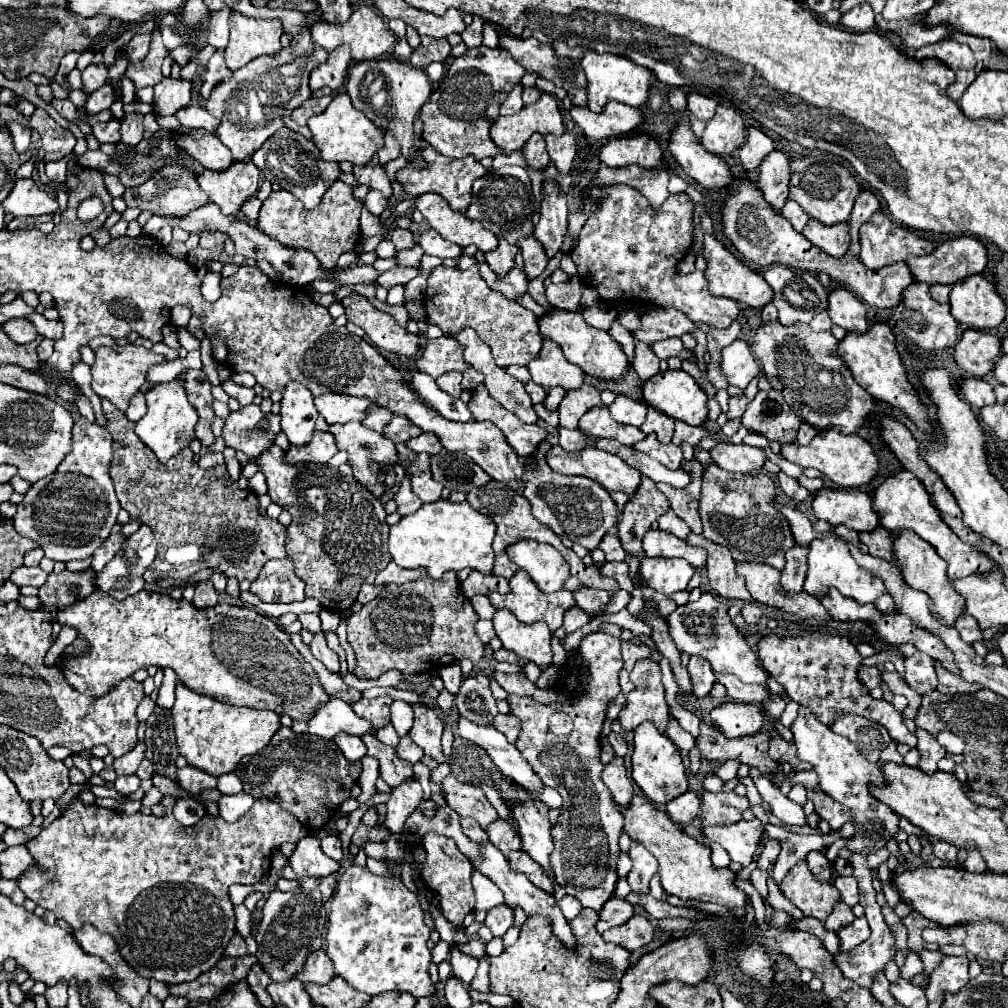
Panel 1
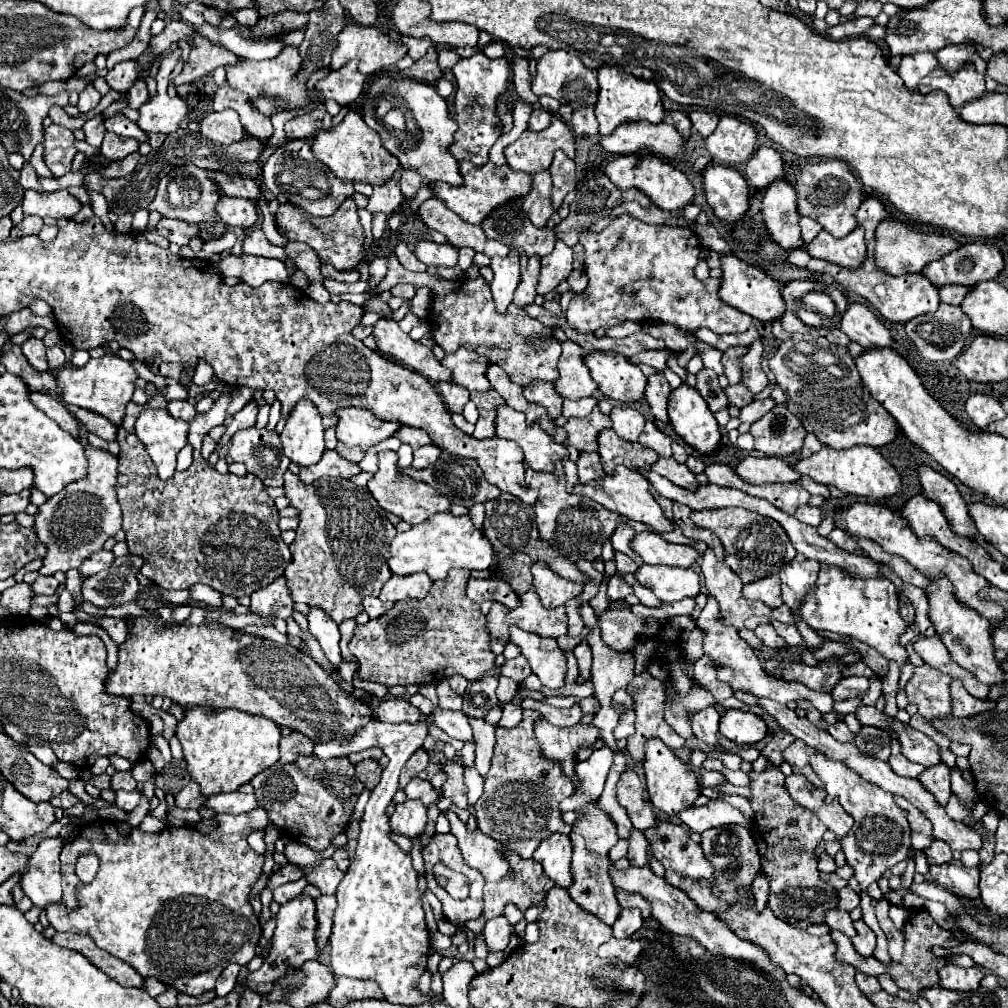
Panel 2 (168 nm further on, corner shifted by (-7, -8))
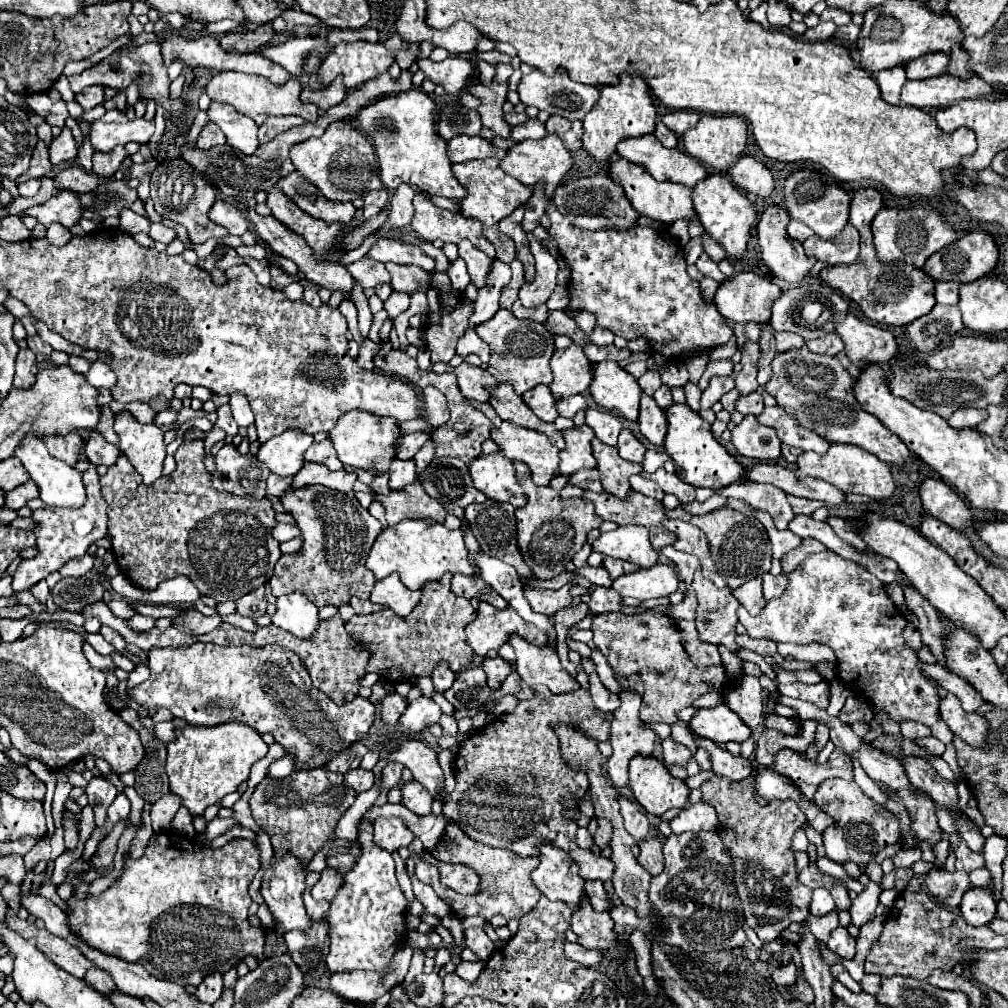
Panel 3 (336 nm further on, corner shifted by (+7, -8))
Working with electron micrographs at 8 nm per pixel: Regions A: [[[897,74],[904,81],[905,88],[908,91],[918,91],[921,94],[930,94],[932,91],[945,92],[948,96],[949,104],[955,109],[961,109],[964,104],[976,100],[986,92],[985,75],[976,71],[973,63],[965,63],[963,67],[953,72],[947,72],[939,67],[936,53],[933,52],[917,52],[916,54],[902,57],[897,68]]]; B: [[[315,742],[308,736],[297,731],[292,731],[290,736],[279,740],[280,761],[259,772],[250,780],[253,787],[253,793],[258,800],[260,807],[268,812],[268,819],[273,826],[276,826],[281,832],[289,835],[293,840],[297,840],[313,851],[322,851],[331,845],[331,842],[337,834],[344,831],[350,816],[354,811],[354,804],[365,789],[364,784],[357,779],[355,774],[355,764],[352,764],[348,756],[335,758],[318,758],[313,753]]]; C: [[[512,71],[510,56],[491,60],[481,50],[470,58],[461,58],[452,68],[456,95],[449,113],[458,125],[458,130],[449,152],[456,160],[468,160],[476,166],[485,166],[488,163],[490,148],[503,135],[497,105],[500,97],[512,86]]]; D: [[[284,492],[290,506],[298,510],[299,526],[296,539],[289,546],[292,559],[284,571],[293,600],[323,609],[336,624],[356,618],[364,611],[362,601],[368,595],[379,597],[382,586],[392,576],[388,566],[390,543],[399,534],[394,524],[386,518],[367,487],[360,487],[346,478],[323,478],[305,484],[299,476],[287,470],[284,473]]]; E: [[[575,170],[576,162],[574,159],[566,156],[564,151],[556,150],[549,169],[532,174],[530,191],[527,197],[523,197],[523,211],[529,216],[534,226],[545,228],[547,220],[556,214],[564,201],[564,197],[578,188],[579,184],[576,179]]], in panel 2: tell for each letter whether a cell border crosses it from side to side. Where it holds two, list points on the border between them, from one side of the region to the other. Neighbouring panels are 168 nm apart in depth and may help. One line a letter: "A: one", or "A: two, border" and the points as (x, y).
A: two, border (938, 67), (936, 66), (918, 83), (917, 89)
B: two, border (312, 753), (299, 753), (292, 761), (285, 764), (280, 761)
C: one
D: one
E: two, border (549, 169), (552, 182), (551, 203), (555, 212)

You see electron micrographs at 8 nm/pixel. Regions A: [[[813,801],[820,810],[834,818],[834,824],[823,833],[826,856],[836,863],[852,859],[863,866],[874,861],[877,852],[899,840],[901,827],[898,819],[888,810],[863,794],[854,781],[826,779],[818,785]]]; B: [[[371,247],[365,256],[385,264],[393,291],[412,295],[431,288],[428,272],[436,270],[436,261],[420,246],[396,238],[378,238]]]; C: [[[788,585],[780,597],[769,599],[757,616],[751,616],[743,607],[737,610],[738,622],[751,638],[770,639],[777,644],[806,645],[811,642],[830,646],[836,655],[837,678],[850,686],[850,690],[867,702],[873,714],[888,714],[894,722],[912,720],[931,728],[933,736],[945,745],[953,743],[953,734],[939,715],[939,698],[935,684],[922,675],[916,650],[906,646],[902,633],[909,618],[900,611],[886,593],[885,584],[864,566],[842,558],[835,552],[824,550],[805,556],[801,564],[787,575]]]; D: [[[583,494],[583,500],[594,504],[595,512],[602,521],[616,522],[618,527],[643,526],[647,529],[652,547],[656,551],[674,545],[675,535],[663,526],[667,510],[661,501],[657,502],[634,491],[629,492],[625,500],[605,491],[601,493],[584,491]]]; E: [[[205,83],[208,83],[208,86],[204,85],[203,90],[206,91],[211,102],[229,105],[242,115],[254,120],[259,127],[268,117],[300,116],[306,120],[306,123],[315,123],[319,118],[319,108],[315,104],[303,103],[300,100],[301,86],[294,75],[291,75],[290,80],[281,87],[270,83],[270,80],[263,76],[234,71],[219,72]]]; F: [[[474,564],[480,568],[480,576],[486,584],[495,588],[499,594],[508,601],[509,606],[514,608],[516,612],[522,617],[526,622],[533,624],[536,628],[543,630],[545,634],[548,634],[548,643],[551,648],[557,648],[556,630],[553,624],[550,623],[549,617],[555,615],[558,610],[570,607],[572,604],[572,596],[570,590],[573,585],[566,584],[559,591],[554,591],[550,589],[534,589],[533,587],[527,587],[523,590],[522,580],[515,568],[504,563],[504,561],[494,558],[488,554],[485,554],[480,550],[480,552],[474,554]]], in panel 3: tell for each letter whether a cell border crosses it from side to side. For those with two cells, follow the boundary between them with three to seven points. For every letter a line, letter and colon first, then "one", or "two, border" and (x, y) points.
A: one
B: two, border (385, 264), (388, 261), (412, 264), (421, 267), (427, 272)
C: one
D: one
E: one
F: two, border (523, 590), (523, 597), (531, 609), (548, 617)

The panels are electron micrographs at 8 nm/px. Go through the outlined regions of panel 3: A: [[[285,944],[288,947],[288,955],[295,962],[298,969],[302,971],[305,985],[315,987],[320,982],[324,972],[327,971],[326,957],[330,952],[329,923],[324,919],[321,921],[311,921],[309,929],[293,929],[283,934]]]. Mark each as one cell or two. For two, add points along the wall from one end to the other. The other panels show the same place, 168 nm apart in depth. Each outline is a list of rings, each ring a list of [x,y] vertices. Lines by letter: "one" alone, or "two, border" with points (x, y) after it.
A: one

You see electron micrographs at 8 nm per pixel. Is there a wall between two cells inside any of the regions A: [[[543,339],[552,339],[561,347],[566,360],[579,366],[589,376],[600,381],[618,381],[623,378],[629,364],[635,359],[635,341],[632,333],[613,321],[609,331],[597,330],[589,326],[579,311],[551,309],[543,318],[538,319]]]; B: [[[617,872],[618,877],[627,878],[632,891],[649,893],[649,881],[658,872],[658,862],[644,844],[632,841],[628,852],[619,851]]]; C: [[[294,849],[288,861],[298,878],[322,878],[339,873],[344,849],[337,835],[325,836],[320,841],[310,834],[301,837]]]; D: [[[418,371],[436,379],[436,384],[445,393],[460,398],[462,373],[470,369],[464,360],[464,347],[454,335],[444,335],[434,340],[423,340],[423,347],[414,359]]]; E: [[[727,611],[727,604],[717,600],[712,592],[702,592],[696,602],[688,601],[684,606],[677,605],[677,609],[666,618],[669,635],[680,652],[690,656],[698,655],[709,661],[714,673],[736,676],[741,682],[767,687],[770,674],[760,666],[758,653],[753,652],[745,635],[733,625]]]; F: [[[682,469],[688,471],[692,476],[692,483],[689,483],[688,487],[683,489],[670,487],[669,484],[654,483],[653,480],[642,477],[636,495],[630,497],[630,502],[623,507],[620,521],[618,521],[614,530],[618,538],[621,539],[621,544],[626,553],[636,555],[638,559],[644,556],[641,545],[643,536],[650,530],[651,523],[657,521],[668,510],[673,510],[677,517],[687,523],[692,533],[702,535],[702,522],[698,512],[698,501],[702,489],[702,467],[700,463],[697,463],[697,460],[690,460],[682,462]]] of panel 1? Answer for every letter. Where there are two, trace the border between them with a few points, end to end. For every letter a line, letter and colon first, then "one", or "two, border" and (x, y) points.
A: two, border (608, 331), (620, 347), (630, 363)
B: two, border (628, 852), (631, 864), (626, 877)
C: two, border (320, 841), (319, 844), (322, 851), (339, 863)
D: two, border (462, 372), (449, 370), (435, 378)
E: one
F: two, border (656, 483), (656, 487), (666, 497), (670, 509)

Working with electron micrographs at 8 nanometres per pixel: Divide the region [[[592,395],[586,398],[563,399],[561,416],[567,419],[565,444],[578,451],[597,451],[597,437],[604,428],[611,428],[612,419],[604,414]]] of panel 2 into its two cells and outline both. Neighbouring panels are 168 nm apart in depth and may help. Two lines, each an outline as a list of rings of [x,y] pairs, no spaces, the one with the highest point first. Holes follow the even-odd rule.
[[[592,395],[578,400],[563,399],[561,416],[566,419],[589,416],[593,408],[597,406],[597,402],[599,401],[593,398]]]
[[[599,405],[593,408],[589,416],[567,419],[563,427],[567,432],[565,444],[573,446],[578,451],[597,451],[597,437],[604,428],[611,428],[612,419],[604,414]]]

